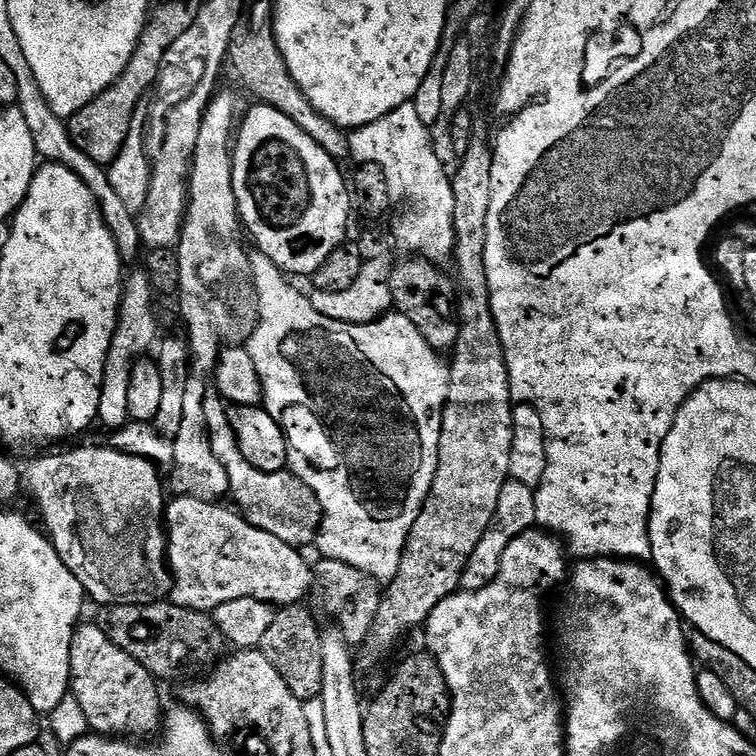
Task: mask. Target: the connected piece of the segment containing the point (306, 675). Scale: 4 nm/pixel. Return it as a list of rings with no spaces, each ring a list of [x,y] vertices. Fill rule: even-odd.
[[[301,602],[285,605],[279,609],[274,622],[270,622],[258,650],[270,661],[270,666],[274,666],[274,670],[278,670],[278,674],[282,674],[282,682],[286,682],[286,686],[290,686],[290,694],[294,694],[294,698],[303,701],[319,700],[322,690],[322,642],[324,637],[322,628],[316,625],[317,613],[311,607],[308,609],[305,606],[306,604]]]

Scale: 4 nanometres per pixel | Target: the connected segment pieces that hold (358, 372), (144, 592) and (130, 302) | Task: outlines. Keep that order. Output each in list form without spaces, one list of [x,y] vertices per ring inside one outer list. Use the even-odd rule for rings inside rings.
[[[256,250],[251,253],[250,259],[259,311],[268,312],[268,317],[265,320],[263,317],[259,321],[258,327],[246,341],[250,358],[253,359],[254,368],[261,380],[262,406],[270,414],[270,418],[274,418],[274,422],[280,421],[280,408],[284,408],[284,404],[300,404],[300,408],[312,408],[312,412],[320,416],[320,428],[328,432],[328,440],[332,440],[332,448],[308,448],[308,440],[300,436],[300,440],[288,440],[289,449],[301,460],[316,460],[320,468],[328,468],[328,464],[332,464],[332,472],[340,472],[340,476],[344,476],[344,480],[348,480],[348,484],[352,484],[352,488],[356,488],[356,492],[364,496],[364,500],[332,500],[332,504],[320,504],[320,509],[324,511],[324,519],[320,521],[320,534],[316,537],[315,547],[320,548],[319,555],[323,559],[358,566],[358,570],[370,574],[375,580],[381,582],[393,580],[402,562],[402,550],[406,546],[408,531],[414,526],[414,518],[418,518],[418,514],[424,508],[426,498],[430,494],[430,486],[434,482],[434,474],[438,470],[438,438],[442,430],[444,403],[448,397],[448,364],[440,361],[443,360],[441,353],[435,352],[430,342],[426,342],[426,338],[418,334],[418,326],[414,326],[410,318],[399,314],[385,314],[378,320],[371,320],[369,324],[347,324],[338,322],[334,318],[326,318],[326,314],[318,314],[318,310],[314,310],[312,301],[307,295],[303,296],[292,288],[284,288],[280,293],[276,293],[276,288],[283,286],[285,277],[280,268],[274,266],[274,262],[270,262],[270,258],[266,258]]]
[[[76,448],[73,452],[64,452],[61,456],[40,456],[24,468],[24,488],[32,495],[34,503],[40,507],[40,520],[43,531],[52,541],[54,550],[66,562],[70,571],[79,578],[89,601],[97,600],[97,605],[105,604],[150,604],[164,602],[172,595],[172,569],[168,567],[168,533],[166,531],[166,484],[160,481],[161,469],[146,458],[119,452],[116,448]]]
[[[129,271],[120,294],[120,313],[116,319],[114,338],[110,338],[110,350],[106,350],[106,370],[102,370],[102,398],[98,398],[98,420],[101,425],[104,423],[108,430],[129,424],[130,374],[136,361],[147,357],[158,340],[156,304],[152,301],[152,296],[154,297],[154,289],[147,271]]]

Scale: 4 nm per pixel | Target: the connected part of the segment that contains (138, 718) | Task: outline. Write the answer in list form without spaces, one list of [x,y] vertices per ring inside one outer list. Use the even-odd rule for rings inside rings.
[[[81,623],[70,642],[70,694],[78,698],[93,733],[116,738],[152,738],[161,731],[158,681],[122,646],[114,646],[99,623]]]

